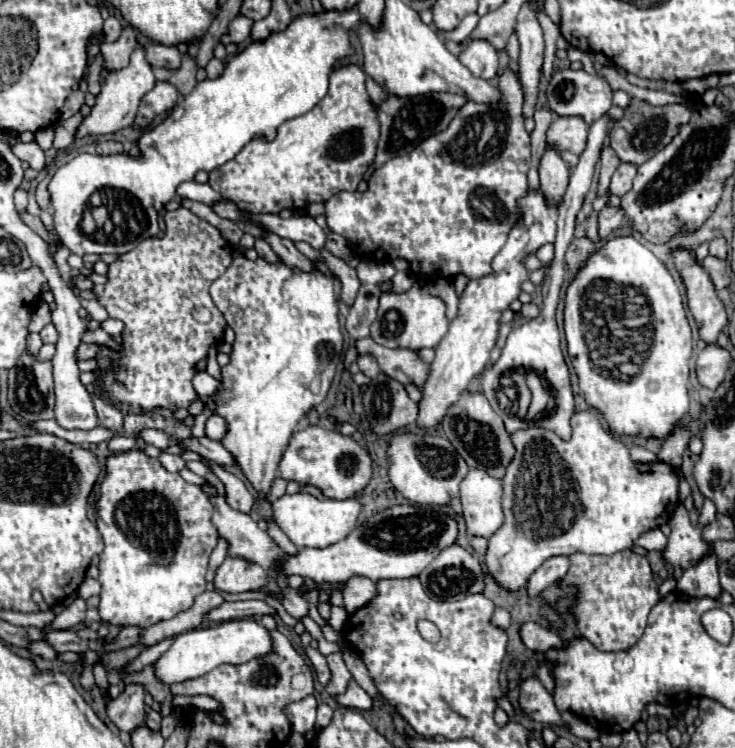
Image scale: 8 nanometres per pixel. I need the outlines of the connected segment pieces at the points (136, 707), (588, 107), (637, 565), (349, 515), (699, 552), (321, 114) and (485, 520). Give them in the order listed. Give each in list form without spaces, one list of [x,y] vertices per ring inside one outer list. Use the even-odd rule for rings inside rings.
[[[126,684],[118,698],[110,700],[106,704],[108,718],[122,730],[132,732],[136,730],[146,716],[146,704],[144,704],[144,686],[140,684]]]
[[[558,70],[548,84],[550,110],[560,116],[582,116],[588,124],[592,124],[612,108],[612,94],[614,90],[602,76],[586,74],[584,70]]]
[[[630,550],[612,556],[572,554],[564,584],[578,586],[580,596],[574,606],[574,612],[578,614],[578,630],[602,652],[618,652],[634,646],[646,628],[648,612],[660,600],[648,560]]]
[[[296,492],[284,494],[282,498],[272,502],[274,520],[282,528],[282,532],[298,546],[298,548],[324,548],[342,538],[346,538],[356,526],[356,518],[360,512],[360,504],[354,498],[348,500],[318,500],[312,494]]]
[[[678,504],[676,512],[672,514],[670,528],[672,534],[668,536],[668,544],[664,548],[664,560],[674,566],[676,574],[696,564],[712,550],[712,544],[700,538],[700,528],[690,524],[688,510],[682,504]]]
[[[348,64],[336,68],[330,76],[328,94],[324,96],[324,100],[320,100],[320,104],[316,104],[316,108],[312,108],[312,112],[306,112],[304,116],[280,124],[278,134],[272,142],[256,138],[250,144],[246,144],[242,152],[238,152],[230,162],[210,172],[210,186],[216,192],[220,192],[226,200],[234,202],[240,210],[270,214],[280,214],[284,208],[298,212],[312,202],[326,202],[342,190],[356,190],[362,180],[362,174],[374,160],[376,144],[380,138],[378,114],[372,100],[366,94],[364,82],[366,74],[360,66]]]
[[[470,470],[460,482],[460,500],[464,508],[464,520],[468,534],[492,536],[504,522],[502,508],[502,484],[484,470]]]

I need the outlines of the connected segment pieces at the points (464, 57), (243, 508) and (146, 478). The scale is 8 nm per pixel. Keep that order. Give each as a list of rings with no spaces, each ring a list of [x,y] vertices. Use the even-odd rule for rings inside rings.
[[[468,40],[458,60],[478,78],[490,80],[498,74],[498,50],[486,40]]]
[[[218,464],[214,466],[214,472],[216,476],[220,478],[220,482],[224,484],[226,488],[226,502],[234,508],[234,510],[240,510],[240,512],[250,512],[252,506],[254,506],[254,496],[250,494],[250,490],[246,488],[246,484],[236,478],[234,474],[222,470]]]
[[[128,450],[128,452],[118,452],[118,454],[110,454],[106,458],[106,476],[104,480],[100,482],[100,498],[96,502],[96,512],[98,512],[98,530],[104,538],[104,552],[100,554],[100,584],[102,584],[102,592],[100,592],[100,606],[98,606],[98,612],[100,612],[100,618],[108,624],[116,624],[116,626],[142,626],[142,628],[148,628],[148,626],[154,626],[162,620],[168,620],[168,618],[174,618],[178,612],[184,612],[184,610],[190,610],[194,606],[194,598],[198,594],[202,594],[206,590],[206,570],[208,570],[208,558],[210,558],[210,552],[214,550],[216,546],[216,540],[218,540],[218,532],[216,528],[212,526],[212,504],[208,500],[208,496],[200,490],[200,486],[194,486],[194,484],[188,484],[182,480],[180,474],[172,474],[168,470],[162,468],[162,464],[156,460],[156,458],[150,458],[146,456],[142,450]]]

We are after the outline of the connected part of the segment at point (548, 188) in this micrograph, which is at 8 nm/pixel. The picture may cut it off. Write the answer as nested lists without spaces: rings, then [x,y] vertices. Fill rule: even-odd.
[[[546,146],[544,156],[540,158],[538,164],[538,174],[540,174],[540,190],[544,192],[546,200],[560,204],[564,190],[568,186],[570,168],[552,146]]]

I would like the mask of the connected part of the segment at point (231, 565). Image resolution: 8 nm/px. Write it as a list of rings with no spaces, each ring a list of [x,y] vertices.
[[[226,556],[226,560],[216,568],[214,586],[224,592],[246,592],[260,590],[268,582],[268,572],[250,560],[240,560],[238,556]]]

